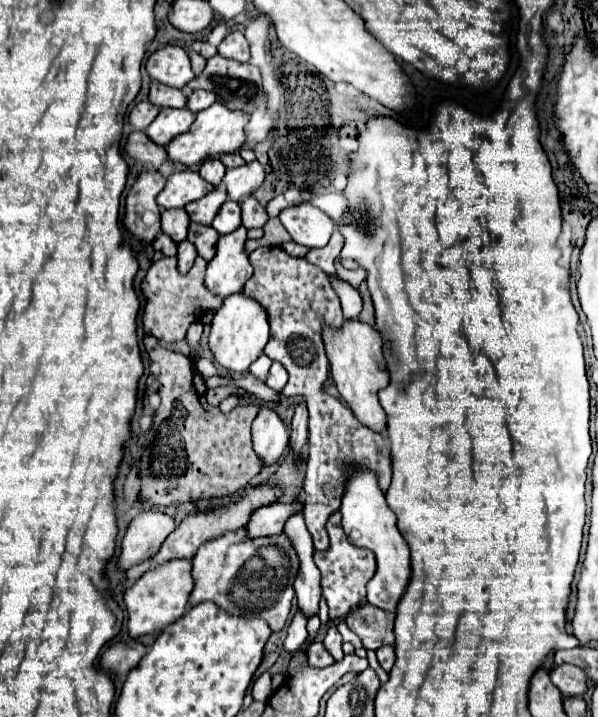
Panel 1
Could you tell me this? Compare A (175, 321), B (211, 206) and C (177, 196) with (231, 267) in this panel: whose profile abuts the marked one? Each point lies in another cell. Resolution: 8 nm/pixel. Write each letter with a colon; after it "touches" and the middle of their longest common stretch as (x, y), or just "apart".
A: touches (206, 287)
B: apart
C: apart

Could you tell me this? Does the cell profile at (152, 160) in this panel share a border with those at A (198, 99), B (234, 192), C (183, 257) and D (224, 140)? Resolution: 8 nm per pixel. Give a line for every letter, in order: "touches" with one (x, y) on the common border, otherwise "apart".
A: apart
B: apart
C: apart
D: touches (166, 154)

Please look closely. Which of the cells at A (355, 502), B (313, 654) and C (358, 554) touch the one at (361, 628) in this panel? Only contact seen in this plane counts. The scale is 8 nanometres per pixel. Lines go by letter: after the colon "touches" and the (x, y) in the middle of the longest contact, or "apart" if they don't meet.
A: touches (380, 607)
B: apart
C: touches (355, 608)

